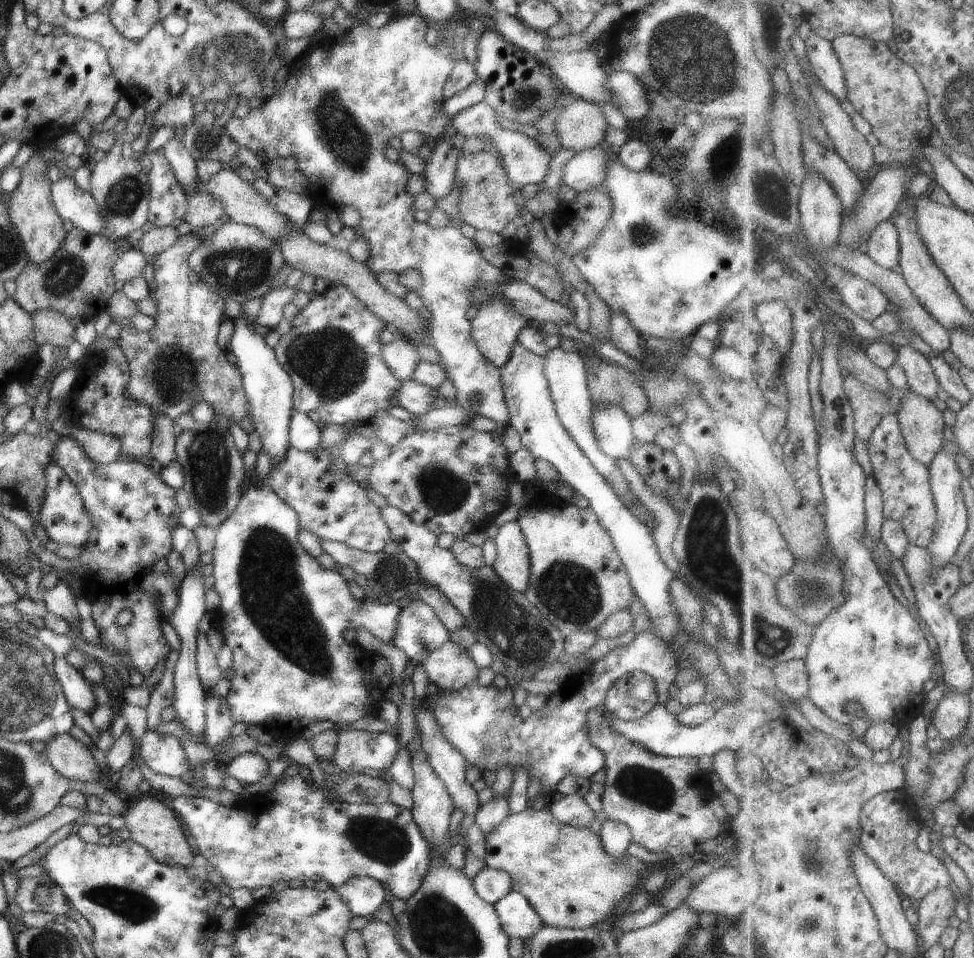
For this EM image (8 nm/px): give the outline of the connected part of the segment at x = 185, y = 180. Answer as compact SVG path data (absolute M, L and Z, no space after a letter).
M179 133L177 135L167 144L164 144L163 151L178 184L183 187L187 198L190 198L195 194L194 189L199 186L197 181L197 161L186 151L180 141Z

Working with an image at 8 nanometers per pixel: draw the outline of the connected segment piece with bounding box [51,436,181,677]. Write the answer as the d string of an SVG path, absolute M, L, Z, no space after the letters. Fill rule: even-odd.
M70 436L60 437L55 444L51 454L53 462L77 486L84 506L91 516L91 529L81 547L82 553L78 556L84 573L81 575L71 573L82 582L81 595L92 604L93 619L100 632L100 646L112 647L116 654L119 654L120 650L125 650L130 655L132 664L144 677L147 677L156 668L156 664L165 659L171 647L162 635L160 628L162 612L156 606L162 597L155 589L144 589L140 582L146 573L153 571L152 566L158 559L167 557L173 550L171 532L179 523L178 516L181 511L176 505L176 491L168 486L158 473L139 460L121 457L111 463L100 464L92 460L80 443ZM122 610L132 612L131 621L125 627L114 624L114 619Z

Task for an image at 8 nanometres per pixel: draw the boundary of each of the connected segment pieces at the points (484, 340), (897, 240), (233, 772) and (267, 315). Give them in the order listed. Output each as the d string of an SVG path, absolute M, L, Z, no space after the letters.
M490 301L478 310L477 316L470 321L472 338L486 360L500 368L508 360L520 329L530 322L525 316L514 313L513 305L506 301Z
M884 221L866 244L866 251L886 268L901 270L902 243L898 225L894 221Z
M245 752L226 764L225 774L236 779L242 787L245 787L266 777L268 764L269 762L261 754Z
M281 285L270 289L262 298L262 304L255 323L262 324L266 328L274 329L284 318L284 308L292 302L294 294L298 292L294 287Z

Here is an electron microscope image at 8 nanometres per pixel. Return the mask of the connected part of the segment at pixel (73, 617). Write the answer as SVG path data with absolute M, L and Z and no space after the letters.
M58 581L53 588L43 591L46 593L43 601L47 612L63 618L71 628L80 628L80 617L75 603L77 598L72 594L70 588L62 581Z

